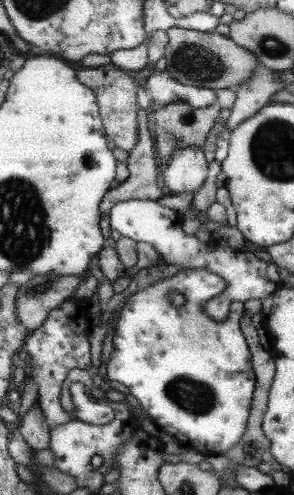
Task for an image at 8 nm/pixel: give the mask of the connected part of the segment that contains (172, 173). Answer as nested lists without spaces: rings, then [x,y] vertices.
[[[186,147],[176,150],[167,168],[163,170],[162,182],[171,194],[196,192],[208,175],[208,161],[203,148]]]

